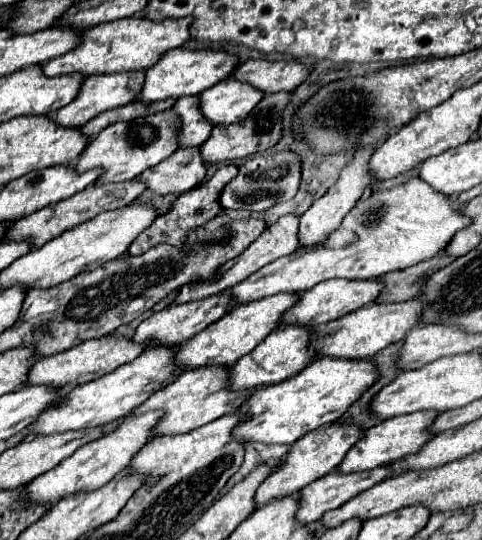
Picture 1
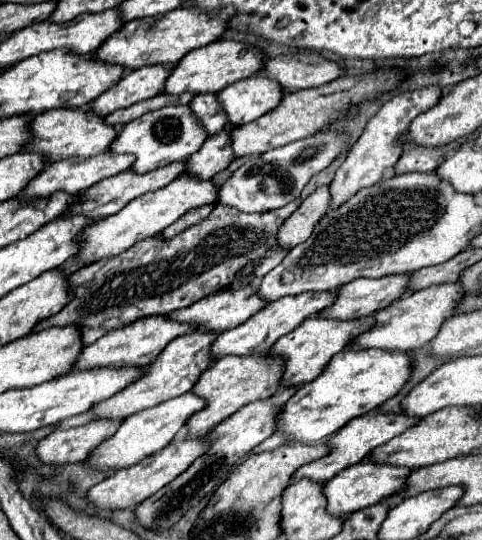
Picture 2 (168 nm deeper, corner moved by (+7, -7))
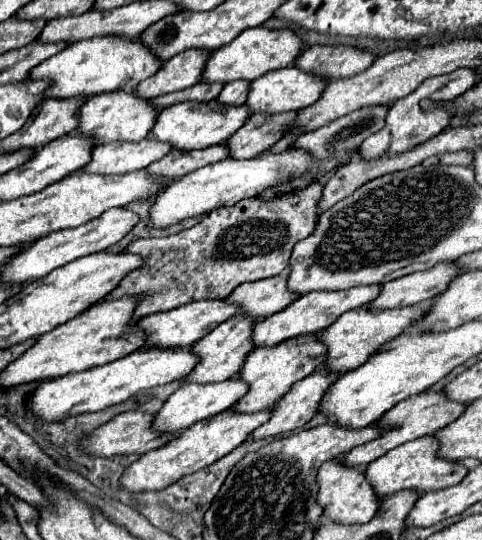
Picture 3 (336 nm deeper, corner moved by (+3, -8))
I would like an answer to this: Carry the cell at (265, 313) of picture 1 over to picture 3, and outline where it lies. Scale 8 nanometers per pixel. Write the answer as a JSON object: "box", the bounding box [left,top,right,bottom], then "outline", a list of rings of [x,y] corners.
{"box":[252,286,380,346],"outline":[[[356,286],[356,290],[336,290],[336,292],[318,290],[318,292],[312,292],[312,294],[302,294],[296,302],[292,302],[282,312],[272,314],[272,316],[264,318],[262,322],[258,322],[254,326],[252,340],[254,340],[256,346],[276,346],[282,340],[288,340],[288,338],[294,338],[294,336],[316,334],[320,330],[326,330],[340,314],[344,314],[352,308],[366,306],[368,302],[378,298],[378,294],[380,294],[380,286]]]}

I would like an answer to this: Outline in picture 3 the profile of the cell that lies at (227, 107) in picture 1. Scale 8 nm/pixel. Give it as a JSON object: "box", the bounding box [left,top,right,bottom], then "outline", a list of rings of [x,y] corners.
{"box":[246,66,326,112],"outline":[[[286,66],[276,72],[268,72],[254,80],[250,84],[248,100],[246,104],[252,108],[252,112],[290,112],[290,110],[302,110],[304,106],[310,106],[320,98],[320,90],[324,90],[326,82],[320,82],[320,78],[312,78],[312,74],[304,74],[304,70],[296,70],[296,66]]]}

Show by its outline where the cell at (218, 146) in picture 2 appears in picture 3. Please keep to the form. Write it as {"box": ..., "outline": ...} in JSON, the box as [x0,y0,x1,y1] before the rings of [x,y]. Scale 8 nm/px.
{"box":[226,112,296,158],"outline":[[[288,112],[288,114],[252,114],[248,118],[248,122],[226,140],[226,144],[230,146],[230,156],[232,158],[254,158],[262,152],[266,152],[268,148],[272,148],[284,134],[280,134],[280,126],[288,126],[288,122],[292,122],[292,118],[296,118],[296,112]]]}

